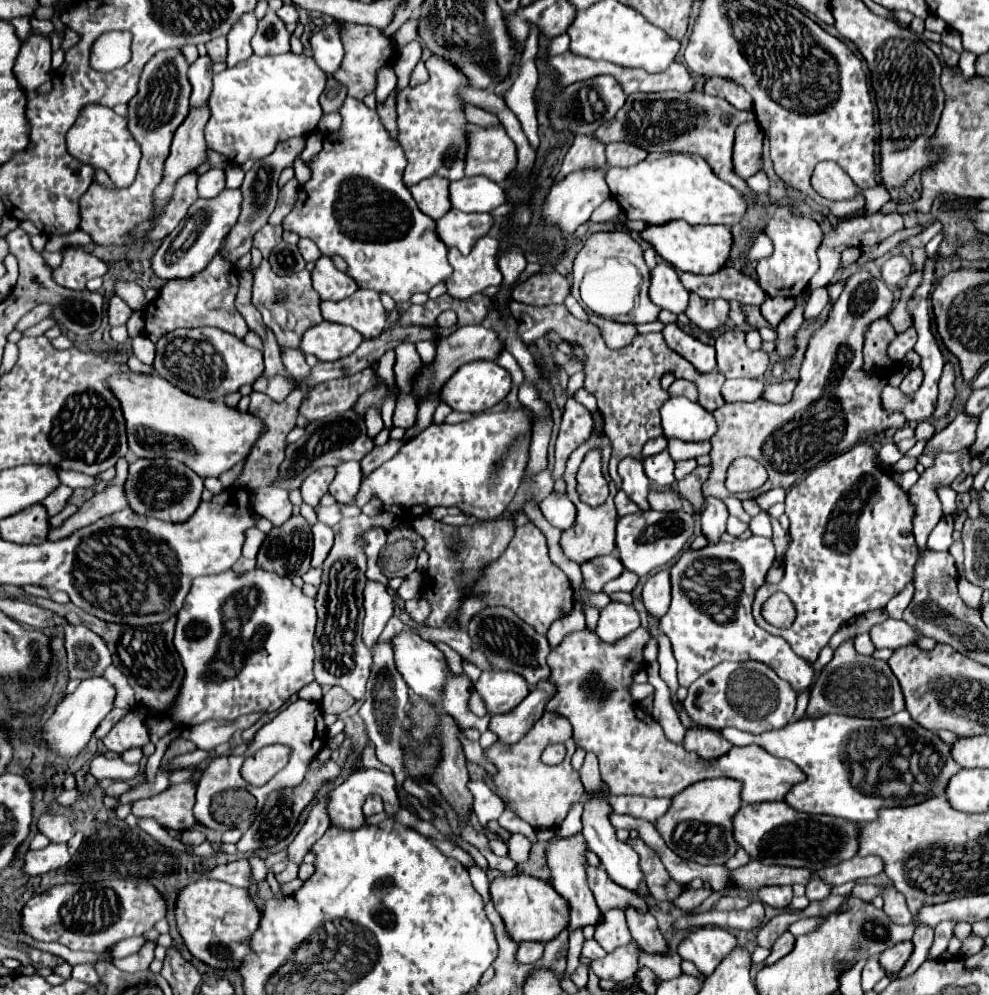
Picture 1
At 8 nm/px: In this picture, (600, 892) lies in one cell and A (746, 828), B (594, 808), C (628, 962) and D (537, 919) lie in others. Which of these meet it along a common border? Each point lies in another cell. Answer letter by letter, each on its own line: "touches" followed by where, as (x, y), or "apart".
A: apart
B: touches (615, 881)
C: apart
D: apart

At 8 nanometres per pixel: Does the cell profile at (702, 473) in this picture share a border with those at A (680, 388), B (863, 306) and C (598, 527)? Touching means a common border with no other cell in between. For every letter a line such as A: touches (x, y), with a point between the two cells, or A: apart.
A: apart
B: touches (705, 481)
C: apart

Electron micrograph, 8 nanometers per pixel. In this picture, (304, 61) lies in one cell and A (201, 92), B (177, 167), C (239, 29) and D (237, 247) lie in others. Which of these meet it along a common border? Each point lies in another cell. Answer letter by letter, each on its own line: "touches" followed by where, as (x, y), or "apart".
A: touches (211, 91)
B: touches (204, 127)
C: touches (240, 62)
D: touches (279, 143)

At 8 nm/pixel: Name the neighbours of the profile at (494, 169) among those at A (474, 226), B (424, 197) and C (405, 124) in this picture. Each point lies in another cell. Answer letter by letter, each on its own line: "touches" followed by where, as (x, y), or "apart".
A: apart
B: apart
C: touches (467, 149)

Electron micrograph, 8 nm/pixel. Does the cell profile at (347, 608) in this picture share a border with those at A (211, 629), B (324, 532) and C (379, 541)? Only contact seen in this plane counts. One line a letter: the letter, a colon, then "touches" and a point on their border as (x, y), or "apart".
A: touches (313, 639)
B: touches (331, 547)
C: touches (366, 563)

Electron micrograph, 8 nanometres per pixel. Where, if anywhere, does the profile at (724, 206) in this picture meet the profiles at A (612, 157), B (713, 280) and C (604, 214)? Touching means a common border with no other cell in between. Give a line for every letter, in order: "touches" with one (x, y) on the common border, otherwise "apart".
A: touches (627, 166)
B: apart
C: touches (618, 203)

